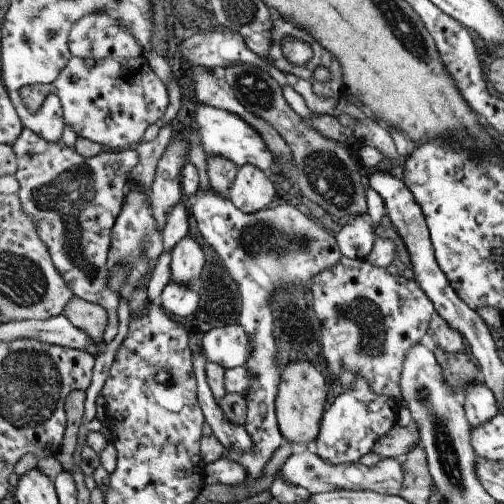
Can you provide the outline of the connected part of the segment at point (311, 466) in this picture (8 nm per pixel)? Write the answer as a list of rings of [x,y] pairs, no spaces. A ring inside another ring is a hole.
[[[310,451],[292,454],[283,464],[280,474],[281,479],[291,485],[307,488],[312,495],[332,491],[372,491],[384,496],[396,496],[403,487],[404,478],[402,460],[399,459],[380,459],[373,467],[367,467],[360,462],[331,465]]]

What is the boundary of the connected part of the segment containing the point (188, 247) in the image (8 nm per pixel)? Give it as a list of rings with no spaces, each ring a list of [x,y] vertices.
[[[186,235],[171,250],[171,281],[193,286],[205,265],[200,244]]]

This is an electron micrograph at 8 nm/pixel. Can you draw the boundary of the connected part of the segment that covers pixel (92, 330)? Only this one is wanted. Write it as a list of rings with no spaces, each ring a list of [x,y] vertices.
[[[73,296],[63,312],[76,328],[82,329],[99,346],[98,354],[104,352],[106,343],[102,335],[108,322],[108,313],[101,306]]]

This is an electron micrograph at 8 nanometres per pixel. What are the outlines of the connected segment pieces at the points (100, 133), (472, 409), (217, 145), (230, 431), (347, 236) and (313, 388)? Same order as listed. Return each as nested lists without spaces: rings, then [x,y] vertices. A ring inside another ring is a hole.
[[[143,54],[136,59],[122,60],[122,62],[112,58],[97,61],[93,58],[72,56],[54,82],[23,85],[19,91],[22,103],[33,113],[41,110],[49,94],[55,94],[60,99],[65,124],[70,125],[78,136],[101,144],[106,150],[112,151],[128,149],[144,140],[148,126],[164,116],[169,103],[167,86],[150,68]]]
[[[482,379],[468,387],[463,395],[465,400],[461,403],[472,427],[485,423],[500,412],[494,393]]]
[[[201,104],[194,116],[194,120],[207,158],[212,155],[220,155],[235,162],[239,168],[245,164],[253,164],[265,173],[270,173],[270,166],[274,164],[275,156],[265,145],[260,133],[257,133],[255,128],[252,128],[243,118],[218,107]]]
[[[201,350],[198,355],[193,354],[193,356],[197,397],[205,422],[211,426],[213,435],[220,441],[220,444],[225,446],[226,451],[251,451],[253,442],[244,425],[232,423],[216,403],[217,400],[214,398],[206,380],[205,364],[208,360],[205,354]]]
[[[359,215],[350,220],[335,239],[342,256],[364,260],[370,254],[376,237],[367,215]]]
[[[296,359],[296,362],[284,365],[278,394],[275,398],[277,423],[285,442],[310,442],[317,437],[327,394],[327,380],[308,359]]]

